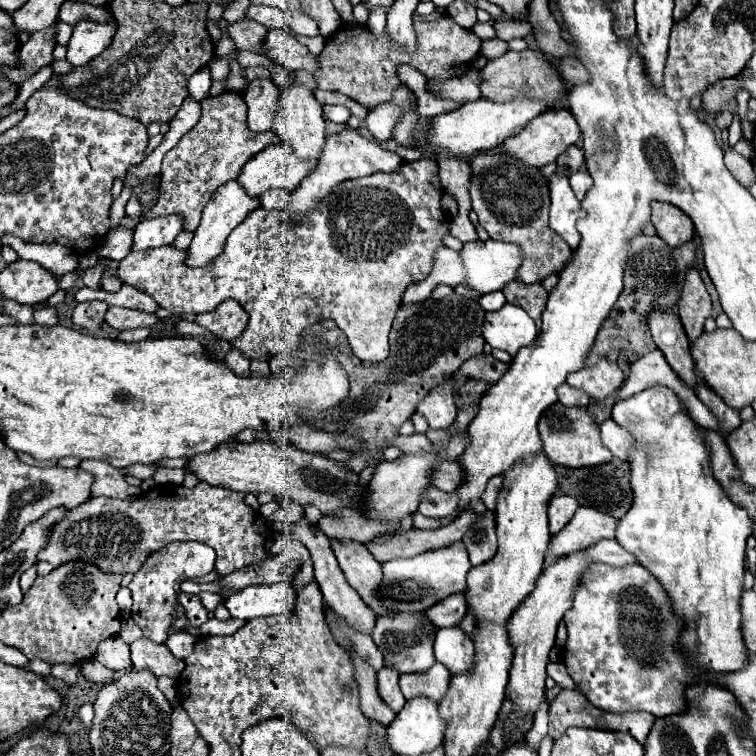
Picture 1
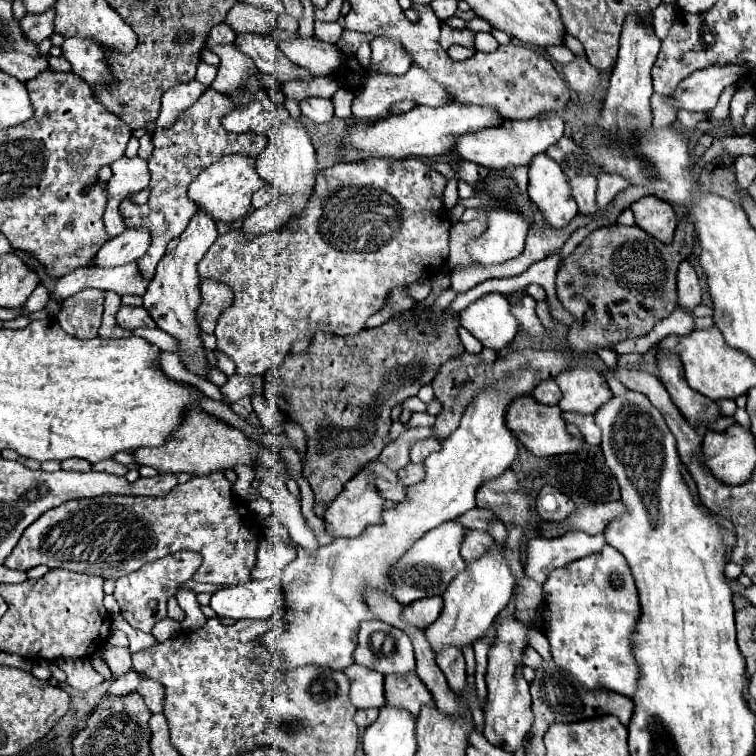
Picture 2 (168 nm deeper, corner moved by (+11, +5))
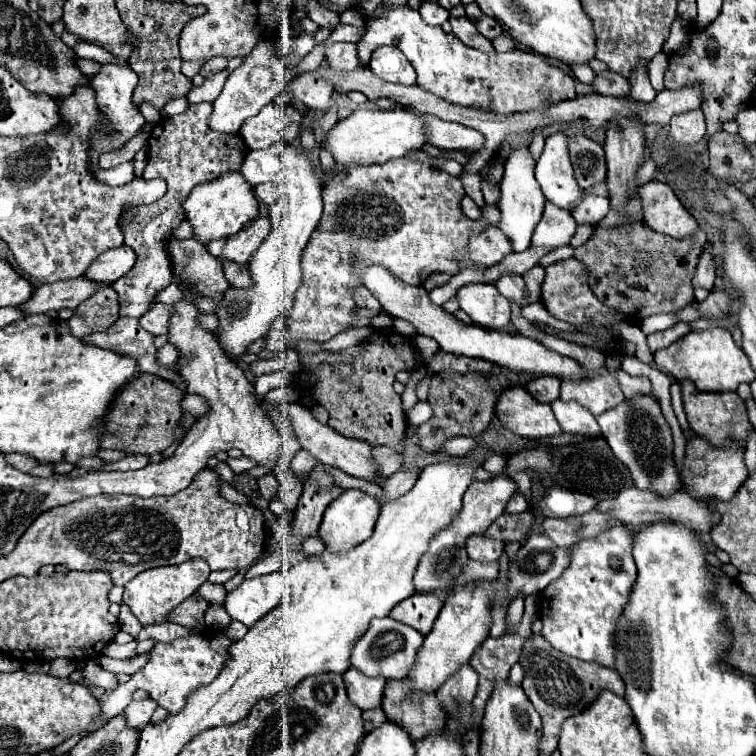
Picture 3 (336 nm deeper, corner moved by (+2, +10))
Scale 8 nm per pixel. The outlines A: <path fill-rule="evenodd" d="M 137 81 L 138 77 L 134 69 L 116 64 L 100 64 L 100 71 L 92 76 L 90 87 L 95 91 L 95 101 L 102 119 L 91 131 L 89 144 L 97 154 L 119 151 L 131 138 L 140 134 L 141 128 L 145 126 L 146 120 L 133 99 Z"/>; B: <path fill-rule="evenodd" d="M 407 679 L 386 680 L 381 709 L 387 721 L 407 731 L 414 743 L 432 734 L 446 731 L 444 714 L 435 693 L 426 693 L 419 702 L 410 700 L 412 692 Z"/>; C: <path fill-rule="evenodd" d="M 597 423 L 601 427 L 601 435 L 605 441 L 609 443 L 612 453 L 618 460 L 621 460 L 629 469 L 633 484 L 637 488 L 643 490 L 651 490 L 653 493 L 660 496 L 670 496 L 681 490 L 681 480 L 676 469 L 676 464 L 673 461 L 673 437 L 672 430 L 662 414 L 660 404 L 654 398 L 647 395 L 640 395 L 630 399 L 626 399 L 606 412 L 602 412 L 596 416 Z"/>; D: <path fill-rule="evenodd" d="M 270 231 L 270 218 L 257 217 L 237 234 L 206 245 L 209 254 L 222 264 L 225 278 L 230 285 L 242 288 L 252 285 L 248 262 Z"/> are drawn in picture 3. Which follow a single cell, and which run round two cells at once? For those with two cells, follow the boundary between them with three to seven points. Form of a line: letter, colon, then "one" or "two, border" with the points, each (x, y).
A: one
B: one
C: one
D: two, border (220, 261), (223, 258), (247, 265)

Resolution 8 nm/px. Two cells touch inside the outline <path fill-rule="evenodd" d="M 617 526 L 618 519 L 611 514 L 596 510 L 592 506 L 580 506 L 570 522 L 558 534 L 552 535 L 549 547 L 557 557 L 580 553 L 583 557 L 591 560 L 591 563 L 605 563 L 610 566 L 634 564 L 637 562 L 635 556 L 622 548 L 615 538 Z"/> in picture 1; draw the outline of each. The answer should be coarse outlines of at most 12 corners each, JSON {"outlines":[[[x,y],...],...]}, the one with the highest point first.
{"outlines":[[[580,506],[550,538],[557,556],[614,539],[618,519]],[[616,538],[580,551],[591,563],[624,566],[636,558]]]}

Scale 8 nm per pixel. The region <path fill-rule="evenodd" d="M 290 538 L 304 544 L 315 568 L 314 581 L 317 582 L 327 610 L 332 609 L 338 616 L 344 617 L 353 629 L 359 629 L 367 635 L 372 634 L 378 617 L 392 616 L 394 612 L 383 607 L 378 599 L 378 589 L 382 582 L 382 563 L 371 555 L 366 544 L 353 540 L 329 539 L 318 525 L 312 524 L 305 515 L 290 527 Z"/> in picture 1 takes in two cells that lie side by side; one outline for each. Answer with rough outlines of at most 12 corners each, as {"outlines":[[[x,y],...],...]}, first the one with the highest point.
{"outlines":[[[305,515],[289,536],[304,544],[325,608],[371,635],[378,617],[347,583],[331,539]],[[331,539],[347,583],[377,617],[382,563],[366,544]]]}

